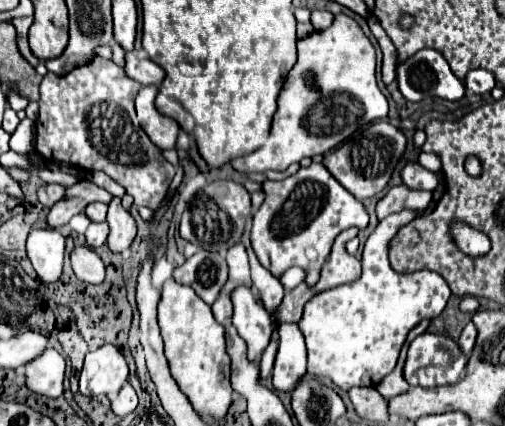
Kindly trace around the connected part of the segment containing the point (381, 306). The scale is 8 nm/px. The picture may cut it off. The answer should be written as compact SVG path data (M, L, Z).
M399 211L387 215L383 221L379 221L377 229L369 235L365 249L363 249L363 275L359 281L351 285L341 285L329 291L323 291L315 295L303 313L303 319L299 321L299 329L307 343L307 373L313 377L323 377L339 385L341 389L349 391L355 385L375 387L385 375L391 373L395 367L395 361L399 357L399 351L407 339L407 333L422 319L435 319L441 315L448 300L436 297L451 297L451 289L447 281L435 273L435 271L415 271L413 275L395 275L387 259L387 243L391 237L395 237L397 229L407 225L415 219L415 211Z

